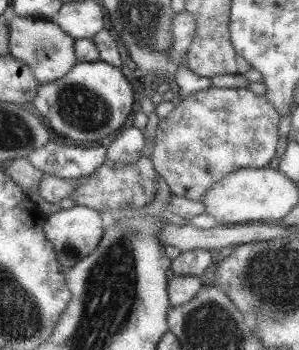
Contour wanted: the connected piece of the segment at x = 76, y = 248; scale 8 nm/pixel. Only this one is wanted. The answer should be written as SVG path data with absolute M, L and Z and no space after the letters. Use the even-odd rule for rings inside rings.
M77 204L71 208L50 213L45 222L41 223L41 230L45 234L45 240L53 246L55 258L63 270L71 268L77 261L91 254L97 248L104 233L99 212Z

